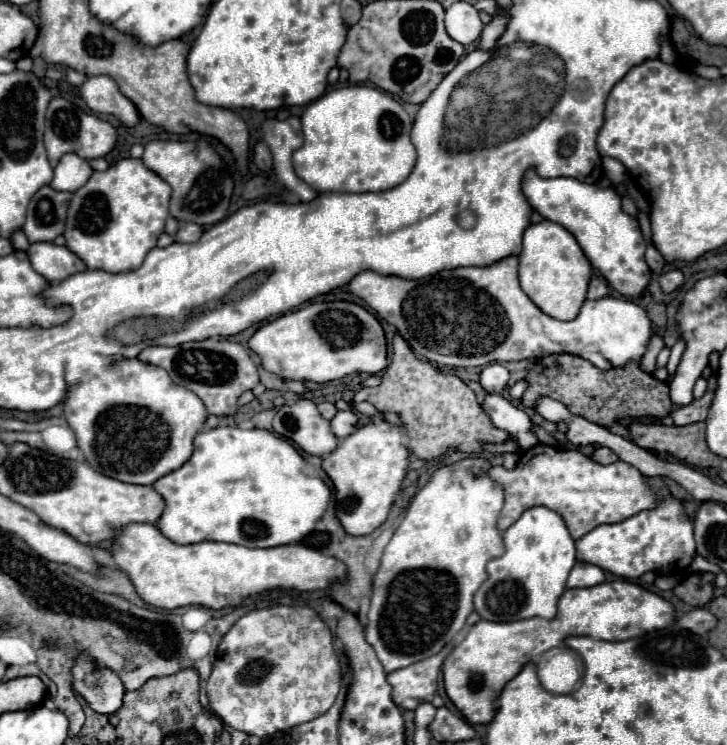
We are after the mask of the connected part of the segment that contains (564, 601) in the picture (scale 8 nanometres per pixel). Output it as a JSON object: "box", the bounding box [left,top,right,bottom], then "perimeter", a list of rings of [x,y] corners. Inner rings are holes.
{"box":[442,579,676,725],"perimeter":[[[614,579],[586,589],[566,589],[558,601],[554,619],[530,617],[512,623],[478,621],[466,637],[450,651],[442,665],[444,687],[450,701],[472,725],[488,725],[494,719],[494,701],[502,687],[514,679],[528,663],[538,663],[538,657],[562,645],[570,635],[586,635],[604,641],[634,639],[644,633],[668,627],[676,621],[676,611],[670,601],[638,587],[636,583]]]}

